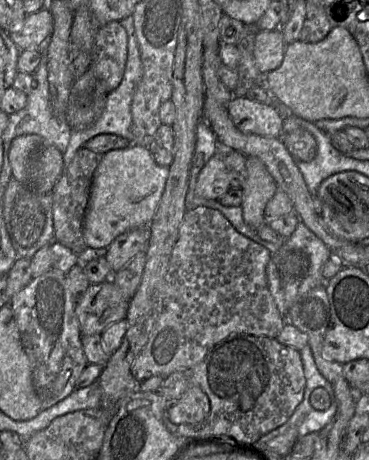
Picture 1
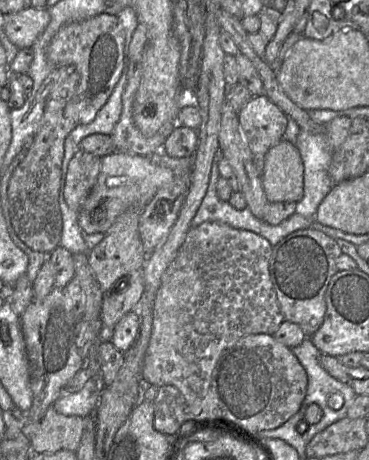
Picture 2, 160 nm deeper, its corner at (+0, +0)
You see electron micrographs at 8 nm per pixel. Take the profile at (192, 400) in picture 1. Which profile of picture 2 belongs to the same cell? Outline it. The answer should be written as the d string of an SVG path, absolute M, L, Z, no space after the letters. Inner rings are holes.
M203 222L189 229L156 294L152 333L141 371L143 384L172 385L181 392L187 405L201 403L224 350L249 334L273 335L278 330L284 317L270 278L272 247L267 239L252 231L221 222Z

